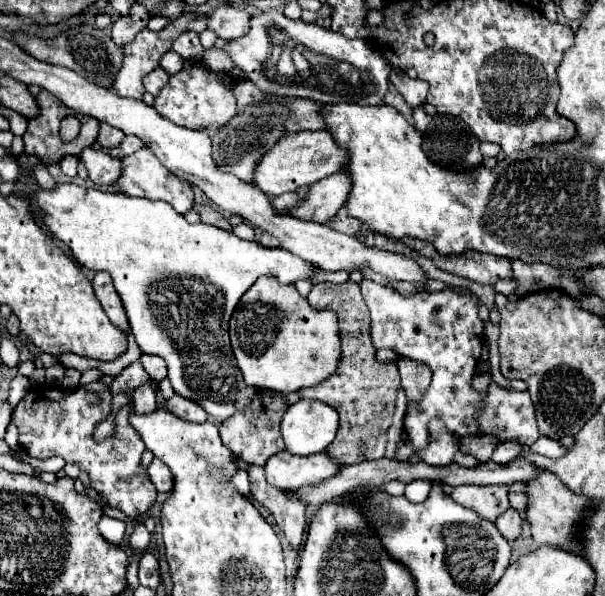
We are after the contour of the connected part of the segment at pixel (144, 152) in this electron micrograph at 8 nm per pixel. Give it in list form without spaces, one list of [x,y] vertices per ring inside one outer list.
[[[141,148],[135,154],[125,156],[121,162],[123,162],[123,172],[121,172],[121,178],[117,180],[119,192],[123,192],[127,196],[149,198],[149,200],[165,200],[179,214],[185,214],[193,208],[193,188],[191,188],[191,184],[185,182],[185,180],[179,180],[175,174],[169,174],[169,170],[165,170],[165,166],[161,166],[161,162],[157,162],[155,154],[149,148]]]

